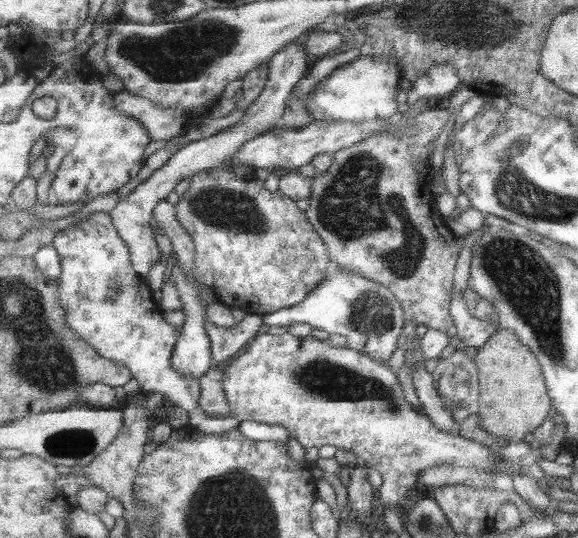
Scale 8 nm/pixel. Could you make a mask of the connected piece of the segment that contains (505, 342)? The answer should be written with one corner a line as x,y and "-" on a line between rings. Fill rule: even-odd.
509,328
501,329
474,358
480,376
481,426
501,441
522,440
545,422
553,407
538,356

